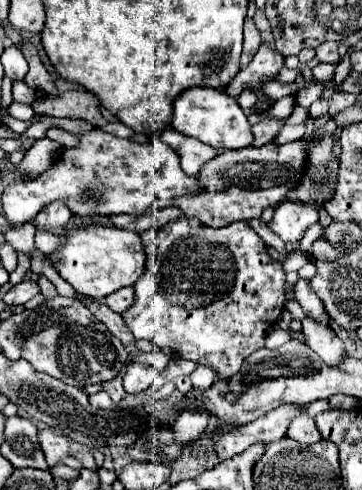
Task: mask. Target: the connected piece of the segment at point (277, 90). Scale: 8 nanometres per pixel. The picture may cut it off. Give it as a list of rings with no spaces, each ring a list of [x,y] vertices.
[[[297,78],[293,84],[271,84],[271,86],[265,86],[263,88],[263,92],[269,96],[269,98],[273,98],[273,100],[279,100],[279,98],[283,98],[283,96],[287,96],[289,92],[297,92],[299,88],[303,88],[303,78]]]

